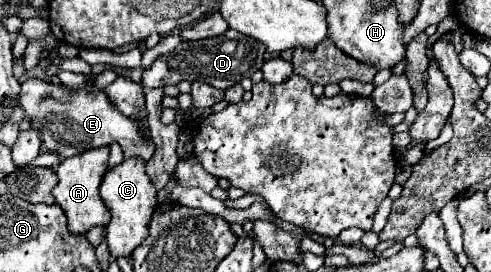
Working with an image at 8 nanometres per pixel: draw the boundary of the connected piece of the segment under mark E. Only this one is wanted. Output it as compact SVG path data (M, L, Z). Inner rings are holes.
M27 78L21 84L21 108L25 110L31 126L39 128L43 146L49 152L57 152L61 158L71 158L85 150L107 146L111 142L119 142L127 158L139 156L143 160L149 160L155 152L153 142L143 142L137 122L117 112L105 92L97 88L87 90L87 86L83 86L71 90L63 84L45 82L41 78Z

